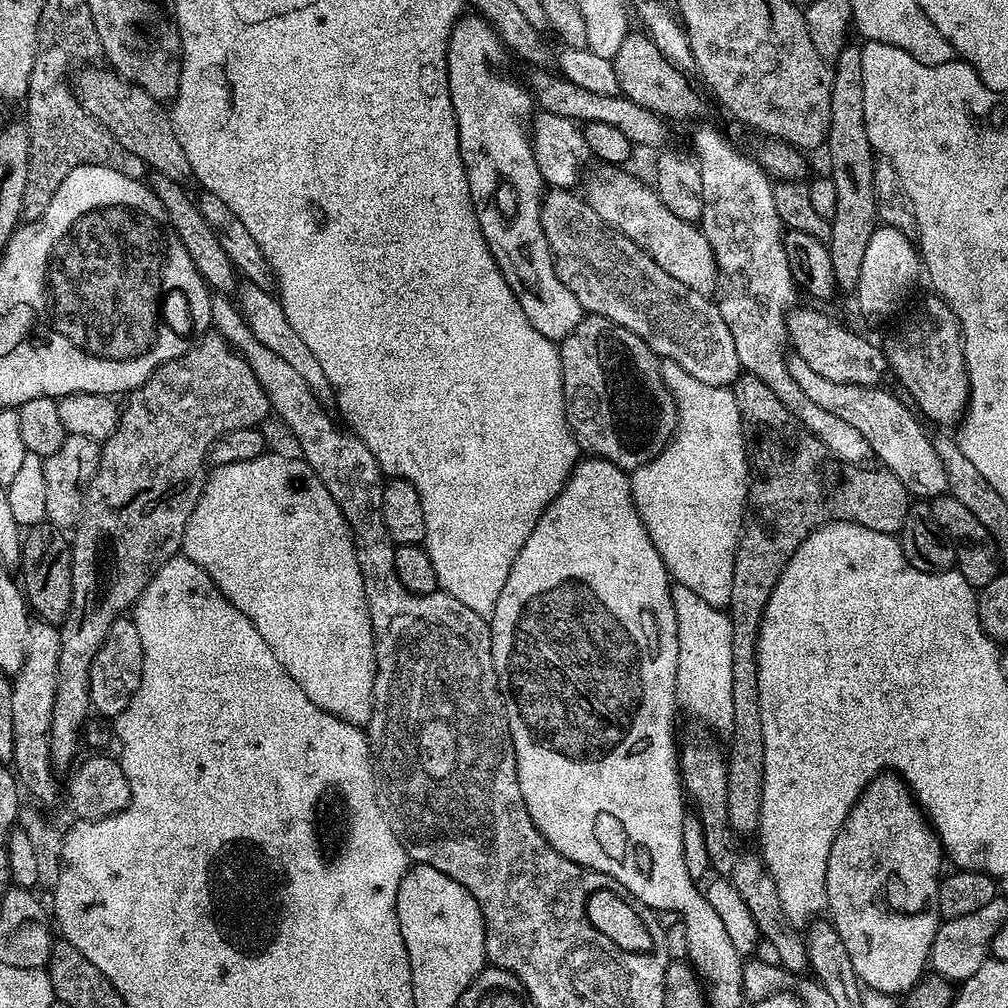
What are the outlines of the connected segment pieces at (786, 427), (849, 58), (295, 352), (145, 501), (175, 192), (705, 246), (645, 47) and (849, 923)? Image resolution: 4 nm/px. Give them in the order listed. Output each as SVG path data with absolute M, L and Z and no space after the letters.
M744 372L731 389L740 407L740 417L751 427L753 424L764 428L765 436L750 452L748 502L726 609L732 620L734 642L734 726L730 733L732 741L726 749L726 810L728 825L733 832L743 834L759 829L762 814L764 743L756 647L760 623L774 586L798 546L825 524L845 520L875 532L899 533L906 522L910 493L900 479L883 466L868 468L836 459L819 438L786 411L774 390L754 373Z
M849 46L834 62L832 73L832 93L830 94L830 126L828 127L828 164L835 188L838 189L838 210L831 220L832 229L827 238L830 262L834 262L834 278L841 293L855 293L858 286L858 274L862 274L862 258L866 254L866 245L870 234L878 226L876 214L876 169L877 157L872 151L872 137L866 134L866 114L864 113L864 91L862 90L862 51L859 47Z
M251 282L245 283L239 289L238 307L244 313L245 324L258 338L258 342L262 342L262 346L266 346L266 350L274 350L274 354L278 354L278 358L282 358L282 362L290 362L290 366L294 366L294 370L298 370L298 374L302 374L302 378L306 378L310 390L314 390L318 399L322 402L331 401L334 393L332 383L326 378L326 370L322 370L318 358L314 358L314 350L310 350L310 346L306 346L306 342L302 342L298 330L294 330L294 326L290 326L288 309L275 295L272 297L270 293L268 288L259 288L257 284Z
M209 330L193 348L186 350L186 354L158 366L158 370L154 370L142 386L127 393L124 402L114 434L103 441L100 465L88 487L84 513L74 529L76 537L73 535L70 540L72 605L59 625L58 690L54 694L54 714L50 726L50 754L57 769L66 767L68 763L71 765L77 759L76 751L80 748L80 740L82 744L82 733L89 723L92 699L88 687L94 654L98 654L113 622L121 619L127 613L124 611L135 605L157 567L181 551L186 522L190 522L190 514L194 514L194 506L198 506L198 498L208 479L209 450L230 430L255 428L263 425L268 412L270 416L268 395L254 370L246 358L229 344L228 339L215 330Z
M153 171L150 176L150 187L152 193L158 198L158 202L162 202L166 214L170 214L170 222L182 238L182 244L186 246L186 252L190 254L190 258L205 284L218 294L235 293L238 288L236 266L226 254L226 250L222 250L222 242L218 242L218 234L210 226L210 222L206 222L199 203L188 197L188 192L184 189L185 185L174 178L166 178L166 174Z
M608 166L604 170L604 176L592 176L588 180L586 199L592 209L612 228L617 228L626 238L630 238L638 247L648 253L654 263L662 266L664 270L686 286L690 286L690 290L698 290L705 294L712 294L715 288L717 291L716 255L712 252L710 242L704 237L703 231L695 223L678 218L678 214L670 214L670 210L666 210L662 198L656 193L656 189L651 183L643 184L638 177L624 172L628 170L621 170L616 166Z
M629 31L613 60L620 78L621 93L668 120L696 115L700 110L700 98L687 76L664 55L652 37L643 31L640 32Z
M881 774L876 779L871 780L864 787L864 793L860 796L860 801L850 810L844 825L838 830L834 842L830 846L830 858L826 866L826 894L828 895L827 911L832 912L830 923L838 930L842 938L842 946L846 946L846 954L850 954L852 969L861 985L865 989L873 988L876 992L885 992L888 996L907 994L920 983L930 964L932 955L932 943L934 934L939 930L942 917L938 912L938 890L940 889L940 856L942 860L942 849L936 833L930 827L925 813L918 807L913 795L908 791L908 785L896 774Z

